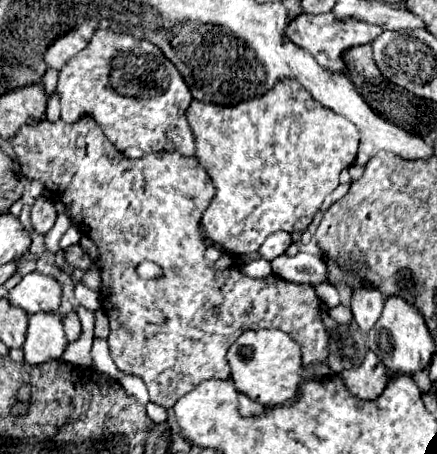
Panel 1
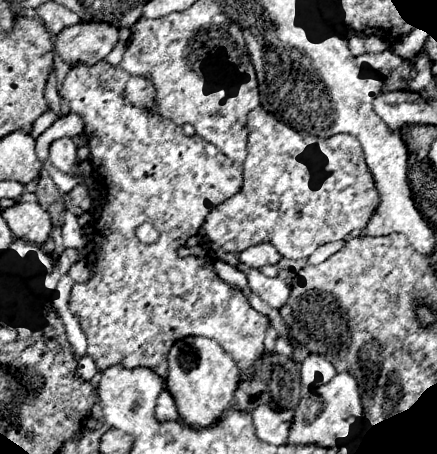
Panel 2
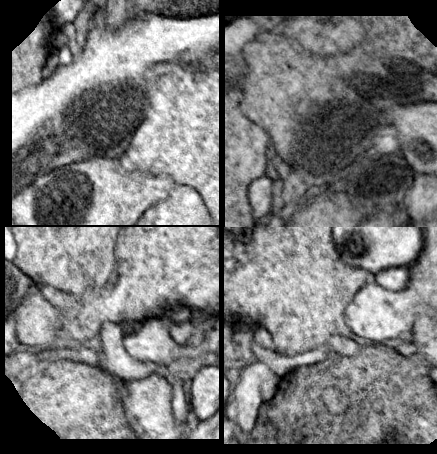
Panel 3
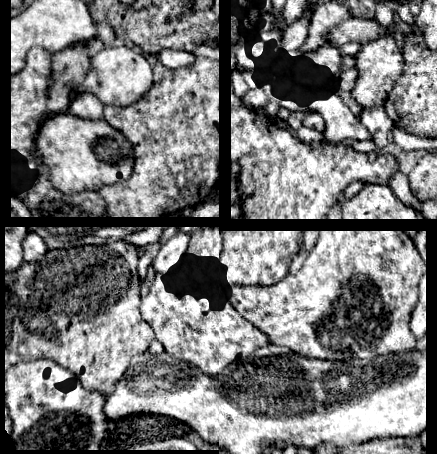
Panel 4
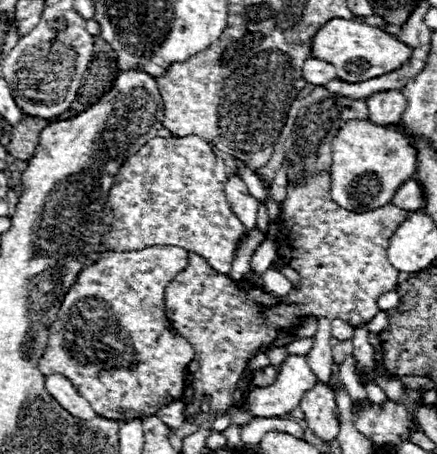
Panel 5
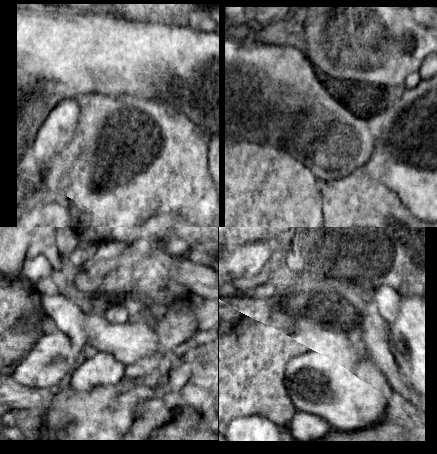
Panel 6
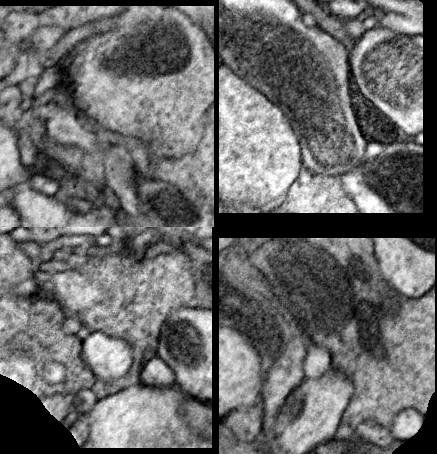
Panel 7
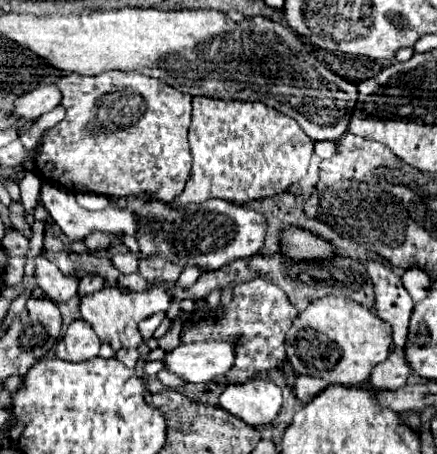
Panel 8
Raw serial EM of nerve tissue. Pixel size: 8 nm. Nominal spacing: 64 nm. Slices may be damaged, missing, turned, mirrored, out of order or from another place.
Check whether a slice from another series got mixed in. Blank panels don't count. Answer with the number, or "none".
none

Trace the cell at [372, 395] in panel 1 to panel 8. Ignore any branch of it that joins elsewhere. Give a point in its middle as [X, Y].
[393, 373]

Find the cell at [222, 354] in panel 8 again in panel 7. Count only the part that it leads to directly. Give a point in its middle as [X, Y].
[74, 290]

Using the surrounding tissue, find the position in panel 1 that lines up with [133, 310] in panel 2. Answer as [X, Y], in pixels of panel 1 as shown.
[176, 341]

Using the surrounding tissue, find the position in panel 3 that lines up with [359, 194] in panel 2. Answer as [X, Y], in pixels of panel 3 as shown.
[202, 68]

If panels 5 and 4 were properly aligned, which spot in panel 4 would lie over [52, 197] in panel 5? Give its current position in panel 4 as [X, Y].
[252, 417]

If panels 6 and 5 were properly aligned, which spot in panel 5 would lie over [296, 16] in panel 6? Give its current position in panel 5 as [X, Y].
[10, 127]

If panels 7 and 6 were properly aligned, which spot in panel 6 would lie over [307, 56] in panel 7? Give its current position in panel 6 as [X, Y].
[266, 79]

